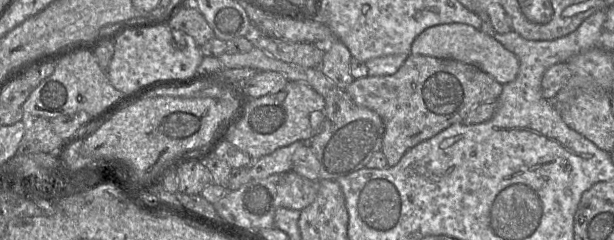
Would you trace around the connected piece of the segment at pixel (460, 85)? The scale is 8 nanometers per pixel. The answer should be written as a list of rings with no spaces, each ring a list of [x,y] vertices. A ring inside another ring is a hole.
[[[410,54],[396,73],[387,76],[366,76],[353,80],[345,91],[357,105],[376,112],[382,118],[385,133],[381,152],[387,159],[388,167],[393,167],[409,149],[453,124],[462,123],[475,107],[485,103],[497,103],[503,91],[503,85],[475,65],[453,59]]]

